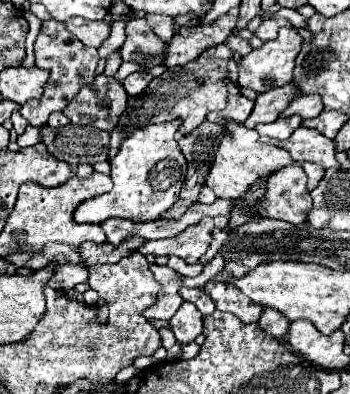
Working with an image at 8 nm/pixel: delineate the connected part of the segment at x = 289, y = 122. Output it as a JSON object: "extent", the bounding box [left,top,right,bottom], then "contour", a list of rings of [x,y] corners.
{"extent":[256,115,302,139],"contour":[[[292,115],[292,117],[278,117],[278,121],[274,123],[268,123],[268,125],[258,125],[256,131],[260,135],[268,135],[268,137],[274,137],[274,139],[288,139],[292,135],[292,131],[296,127],[300,127],[302,123],[302,117],[298,115]]]}

